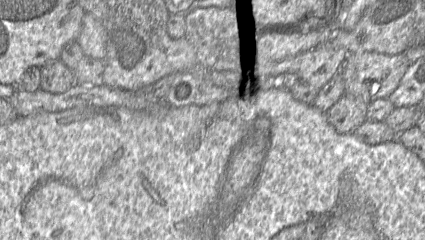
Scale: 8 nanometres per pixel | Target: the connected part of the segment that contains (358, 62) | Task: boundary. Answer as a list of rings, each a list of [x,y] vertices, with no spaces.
[[[361,51],[348,54],[339,74],[344,81],[345,94],[360,98],[369,104],[378,98],[388,98],[398,87],[408,66],[409,61],[404,53],[387,55]]]

